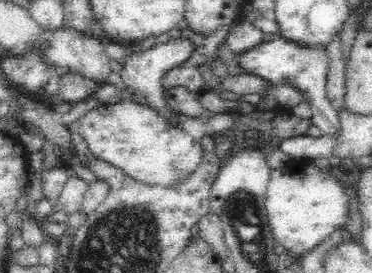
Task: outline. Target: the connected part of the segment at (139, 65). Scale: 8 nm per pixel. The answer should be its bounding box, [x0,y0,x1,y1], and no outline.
[118,37,193,128]

